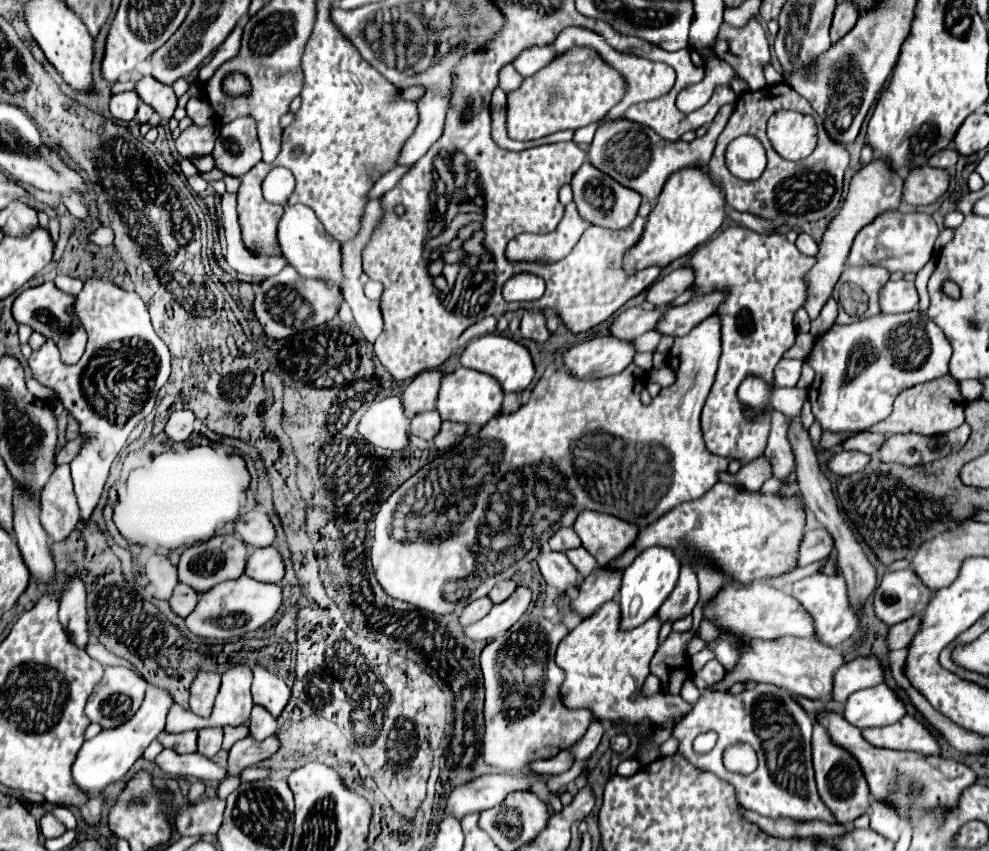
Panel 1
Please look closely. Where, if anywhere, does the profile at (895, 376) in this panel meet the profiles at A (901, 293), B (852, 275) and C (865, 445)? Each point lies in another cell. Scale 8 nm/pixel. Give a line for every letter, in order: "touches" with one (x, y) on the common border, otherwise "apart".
A: touches (899, 313)
B: touches (872, 316)
C: touches (857, 433)

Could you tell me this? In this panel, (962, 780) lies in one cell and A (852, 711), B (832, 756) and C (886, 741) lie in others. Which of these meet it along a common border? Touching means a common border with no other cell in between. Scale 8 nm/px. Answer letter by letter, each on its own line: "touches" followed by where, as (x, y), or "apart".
A: touches (851, 723)
B: touches (849, 754)
C: touches (896, 750)

